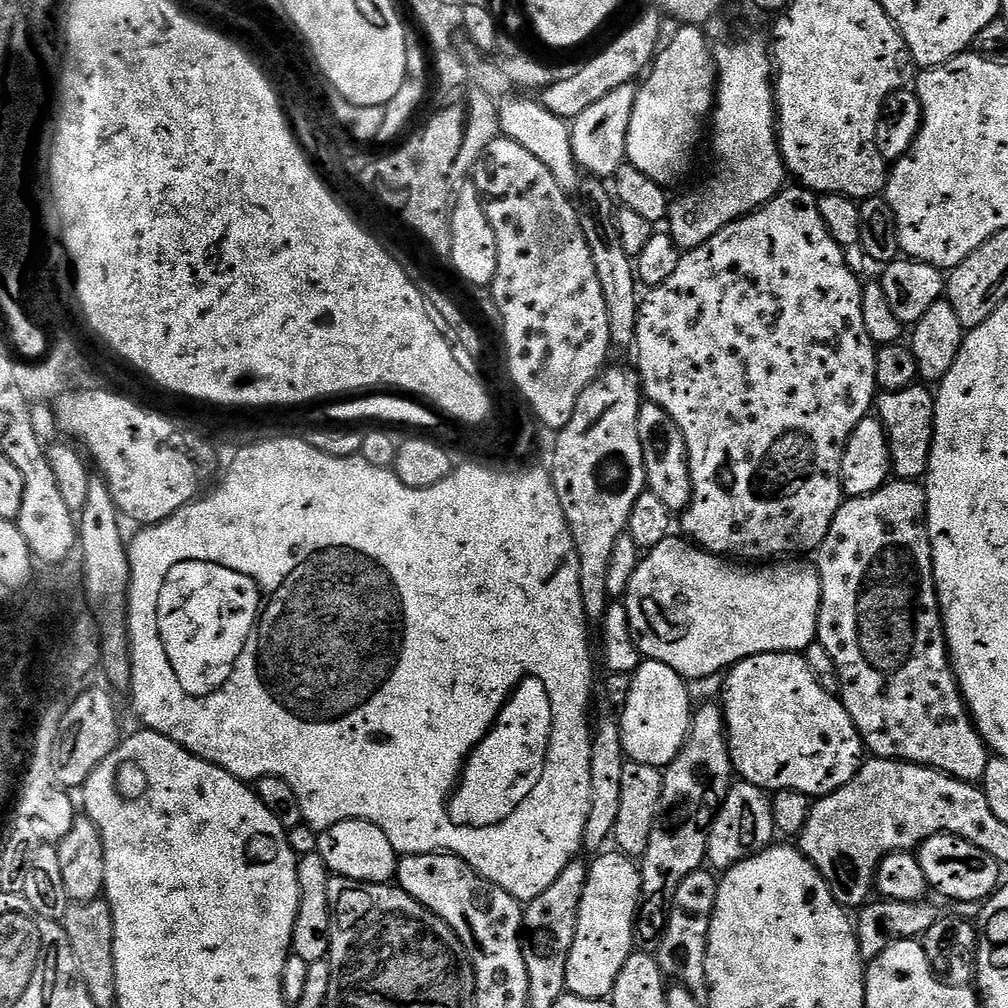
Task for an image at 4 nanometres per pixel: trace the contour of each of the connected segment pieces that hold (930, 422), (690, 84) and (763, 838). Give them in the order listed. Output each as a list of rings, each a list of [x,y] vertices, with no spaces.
[[[920,382],[911,384],[906,390],[880,392],[877,395],[874,401],[874,415],[886,430],[892,459],[891,475],[895,479],[920,482],[929,475],[935,413],[936,397],[933,389]]]
[[[700,26],[677,29],[657,51],[650,71],[643,77],[644,85],[637,87],[626,157],[627,163],[642,170],[646,178],[665,186],[671,185],[671,180],[678,179],[691,166],[700,131],[703,128],[705,131],[706,121],[711,117],[716,91],[714,52],[710,44],[708,48],[705,29]]]
[[[733,783],[719,806],[711,828],[708,829],[707,863],[716,870],[733,868],[738,862],[769,847],[776,835],[769,793],[753,784]]]

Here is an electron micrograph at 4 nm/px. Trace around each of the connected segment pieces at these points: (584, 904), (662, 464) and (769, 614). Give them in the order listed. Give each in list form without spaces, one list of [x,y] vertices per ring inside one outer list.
[[[619,850],[611,851],[597,855],[597,860],[588,864],[588,881],[578,910],[578,934],[574,934],[574,946],[570,946],[570,962],[566,962],[567,991],[587,1000],[611,997],[614,982],[618,982],[626,958],[634,951],[636,911],[642,890],[640,864]]]
[[[651,402],[640,405],[638,414],[638,438],[642,442],[644,469],[648,475],[647,491],[658,494],[659,500],[673,514],[683,513],[692,500],[692,479],[688,469],[688,447],[678,430],[678,426],[662,410],[662,406]]]
[[[670,534],[662,542],[658,542],[658,546],[647,549],[638,570],[634,570],[634,578],[630,578],[630,586],[622,600],[625,610],[628,612],[628,625],[632,631],[632,640],[636,644],[636,649],[640,651],[641,657],[662,662],[666,666],[670,666],[670,670],[674,670],[679,676],[684,677],[685,681],[690,681],[723,673],[739,660],[745,660],[747,656],[757,656],[767,652],[795,652],[800,654],[803,653],[805,648],[817,643],[818,625],[820,623],[820,570],[815,563],[807,564],[804,561],[807,559],[792,558],[787,562],[773,563],[776,564],[773,568],[745,566],[743,563],[733,562],[731,559],[718,556],[714,552],[705,552],[703,548],[693,546],[687,539],[677,536]]]

